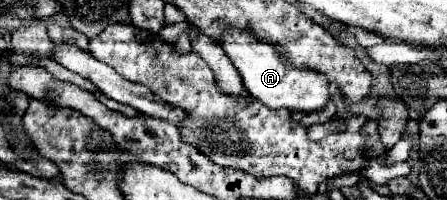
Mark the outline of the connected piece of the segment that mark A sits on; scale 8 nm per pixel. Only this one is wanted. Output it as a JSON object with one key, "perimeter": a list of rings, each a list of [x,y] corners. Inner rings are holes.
{"perimeter":[[[231,30],[223,36],[221,44],[227,56],[233,60],[233,64],[241,72],[245,88],[251,92],[255,100],[263,102],[265,106],[273,110],[279,110],[279,108],[301,110],[309,114],[309,112],[319,112],[329,104],[331,96],[329,96],[327,80],[317,72],[291,66],[269,42],[257,40],[253,34],[247,34],[247,32]]]}

